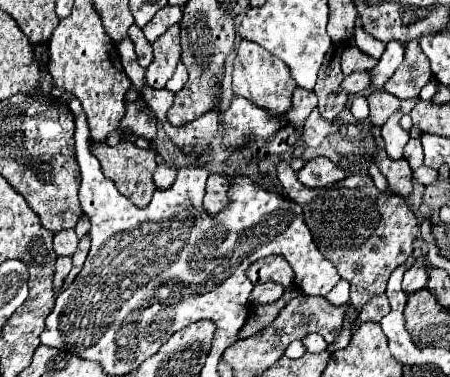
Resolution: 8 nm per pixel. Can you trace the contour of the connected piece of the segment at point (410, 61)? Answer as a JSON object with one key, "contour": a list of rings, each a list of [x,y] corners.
{"contour":[[[418,39],[406,43],[406,55],[402,65],[394,71],[390,81],[386,81],[384,91],[392,93],[398,99],[418,97],[420,89],[432,79],[428,57],[422,53]]]}

